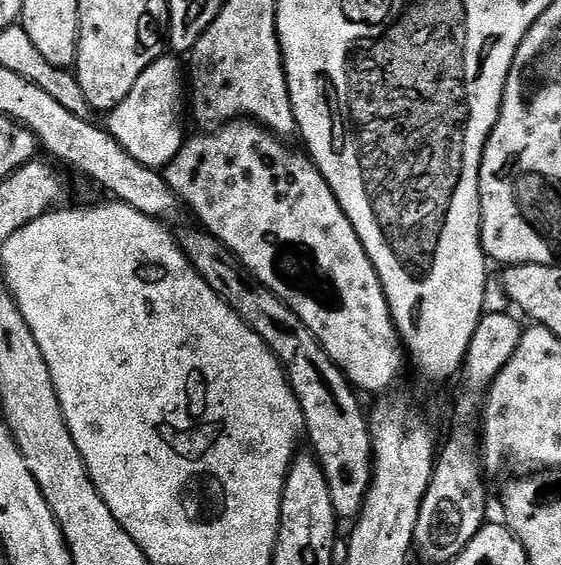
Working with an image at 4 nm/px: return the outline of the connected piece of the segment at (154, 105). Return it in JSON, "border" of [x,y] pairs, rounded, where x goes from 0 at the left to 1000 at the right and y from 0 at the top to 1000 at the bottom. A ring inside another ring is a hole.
{"border":[[[291,96],[260,120],[217,184],[191,200],[187,228],[248,288],[271,299],[294,299],[332,250],[321,205],[332,177],[332,135],[312,97]]]}

